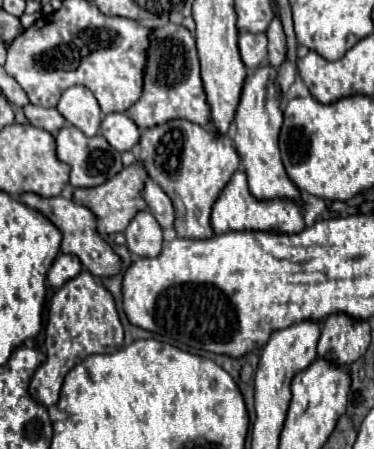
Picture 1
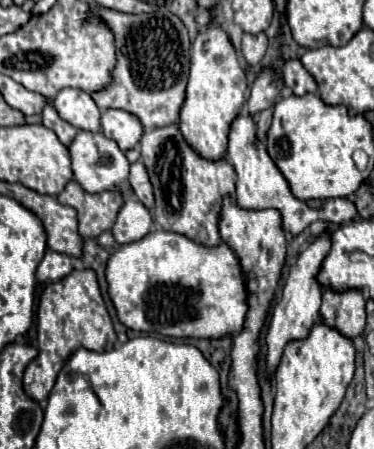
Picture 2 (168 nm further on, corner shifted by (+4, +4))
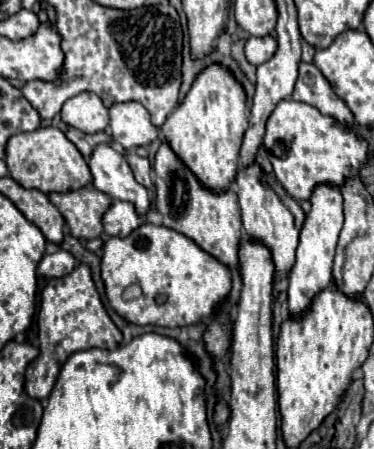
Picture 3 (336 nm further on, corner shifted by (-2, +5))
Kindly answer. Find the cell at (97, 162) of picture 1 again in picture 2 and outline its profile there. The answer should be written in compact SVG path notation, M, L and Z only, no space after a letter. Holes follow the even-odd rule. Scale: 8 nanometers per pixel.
M80 130L74 142L70 144L70 156L72 156L72 170L74 170L74 180L86 190L86 192L122 192L122 196L132 194L128 186L128 168L130 162L126 160L124 152L120 152L118 144L114 140L108 140L102 132L86 132Z

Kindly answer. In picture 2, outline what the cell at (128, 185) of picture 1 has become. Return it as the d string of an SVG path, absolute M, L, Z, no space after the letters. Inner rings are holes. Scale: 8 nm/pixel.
M74 180L68 182L56 198L60 204L76 210L78 234L82 238L98 238L104 230L110 230L124 202L122 194L118 192L90 194Z

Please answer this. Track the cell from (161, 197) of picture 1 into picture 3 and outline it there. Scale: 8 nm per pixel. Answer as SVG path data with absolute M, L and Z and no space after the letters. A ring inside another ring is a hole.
M128 153L126 159L128 159L128 163L130 163L132 171L134 171L136 181L138 181L140 185L144 185L146 189L152 189L152 177L150 177L150 169L152 169L152 167L150 167L150 161L148 161L146 157L138 157L138 155L134 155L134 153Z

